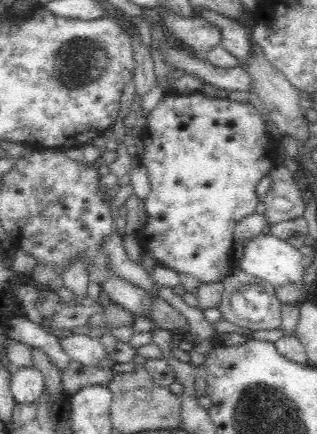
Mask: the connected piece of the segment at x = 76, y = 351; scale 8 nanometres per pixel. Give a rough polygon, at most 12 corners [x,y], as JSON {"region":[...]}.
{"region":[[73,333],[59,339],[71,360],[112,370],[116,361],[99,338]]}

